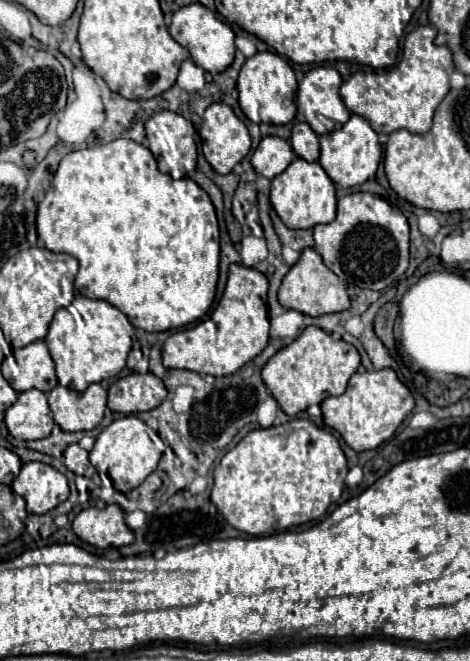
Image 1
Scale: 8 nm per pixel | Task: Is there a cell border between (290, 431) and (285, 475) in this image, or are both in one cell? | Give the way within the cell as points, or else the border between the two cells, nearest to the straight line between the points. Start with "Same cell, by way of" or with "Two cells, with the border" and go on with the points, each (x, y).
Same cell, by way of (276, 453), (280, 462)

